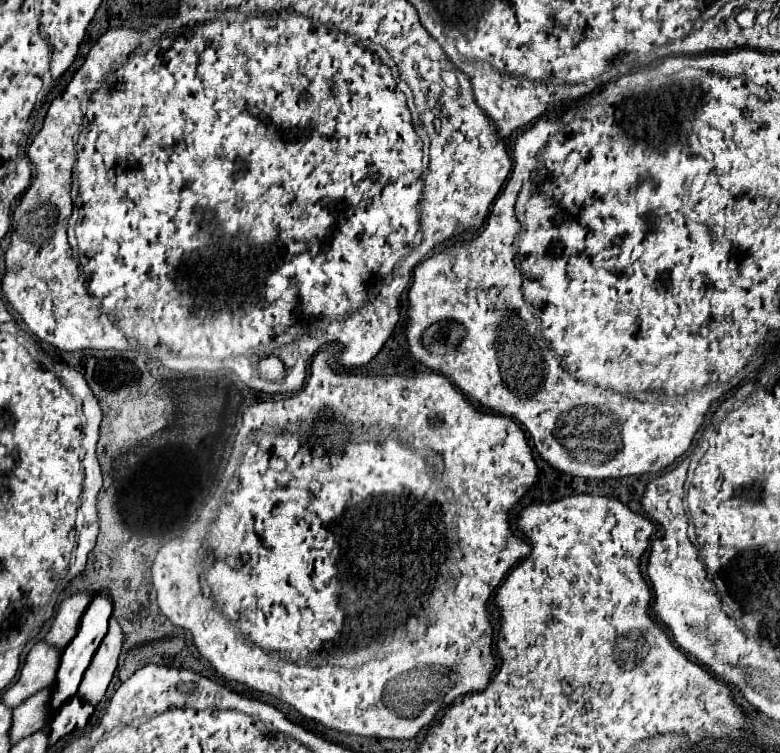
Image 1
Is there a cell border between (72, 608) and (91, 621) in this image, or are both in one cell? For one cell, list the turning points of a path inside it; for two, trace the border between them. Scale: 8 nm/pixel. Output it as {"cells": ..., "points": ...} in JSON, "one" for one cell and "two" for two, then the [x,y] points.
{"cells":"two","points":[[62,649],[66,648],[72,641],[72,638],[76,636],[80,620],[90,603],[91,597]]}

